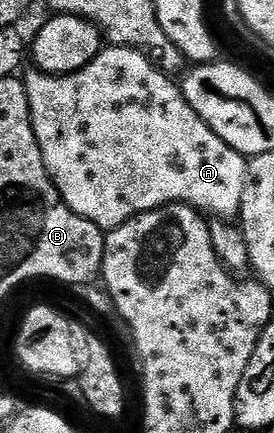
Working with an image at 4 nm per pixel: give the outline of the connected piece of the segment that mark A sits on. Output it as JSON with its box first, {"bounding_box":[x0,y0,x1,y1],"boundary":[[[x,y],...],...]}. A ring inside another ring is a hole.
{"bounding_box":[22,45,248,232],"boundary":[[[109,45],[102,49],[100,54],[90,60],[81,70],[72,74],[44,74],[35,68],[29,70],[28,75],[23,75],[22,81],[30,104],[34,136],[38,140],[38,148],[42,152],[46,172],[50,172],[50,180],[58,188],[62,200],[78,216],[90,220],[97,228],[107,232],[126,224],[131,218],[137,218],[148,210],[156,210],[159,206],[171,206],[173,204],[193,206],[195,210],[199,210],[205,216],[213,214],[211,217],[216,220],[232,220],[239,215],[242,192],[246,188],[246,176],[248,175],[248,162],[245,155],[238,153],[234,148],[230,148],[230,144],[223,142],[200,119],[198,112],[194,112],[194,108],[190,108],[190,104],[184,99],[183,89],[177,83],[175,86],[168,79],[171,77],[163,69],[157,68],[153,59],[145,51],[134,50],[131,46]]]}

